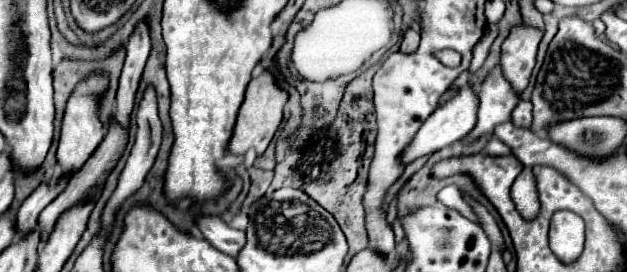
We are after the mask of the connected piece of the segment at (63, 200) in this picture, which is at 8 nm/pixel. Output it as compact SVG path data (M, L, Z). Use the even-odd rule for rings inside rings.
M112 120L108 134L106 134L104 140L98 144L98 150L94 150L94 154L86 160L86 164L70 178L66 190L64 190L54 202L50 202L50 204L42 210L42 214L40 214L40 218L38 218L38 230L42 230L42 242L46 242L46 238L50 236L50 230L54 230L54 224L56 224L56 220L58 220L58 214L62 214L62 210L68 210L70 206L74 206L76 202L80 202L80 200L86 196L86 192L90 192L94 186L102 186L102 184L104 184L106 176L110 174L110 170L112 170L112 168L116 166L116 162L120 160L126 142L128 142L126 130L122 130L122 128Z

